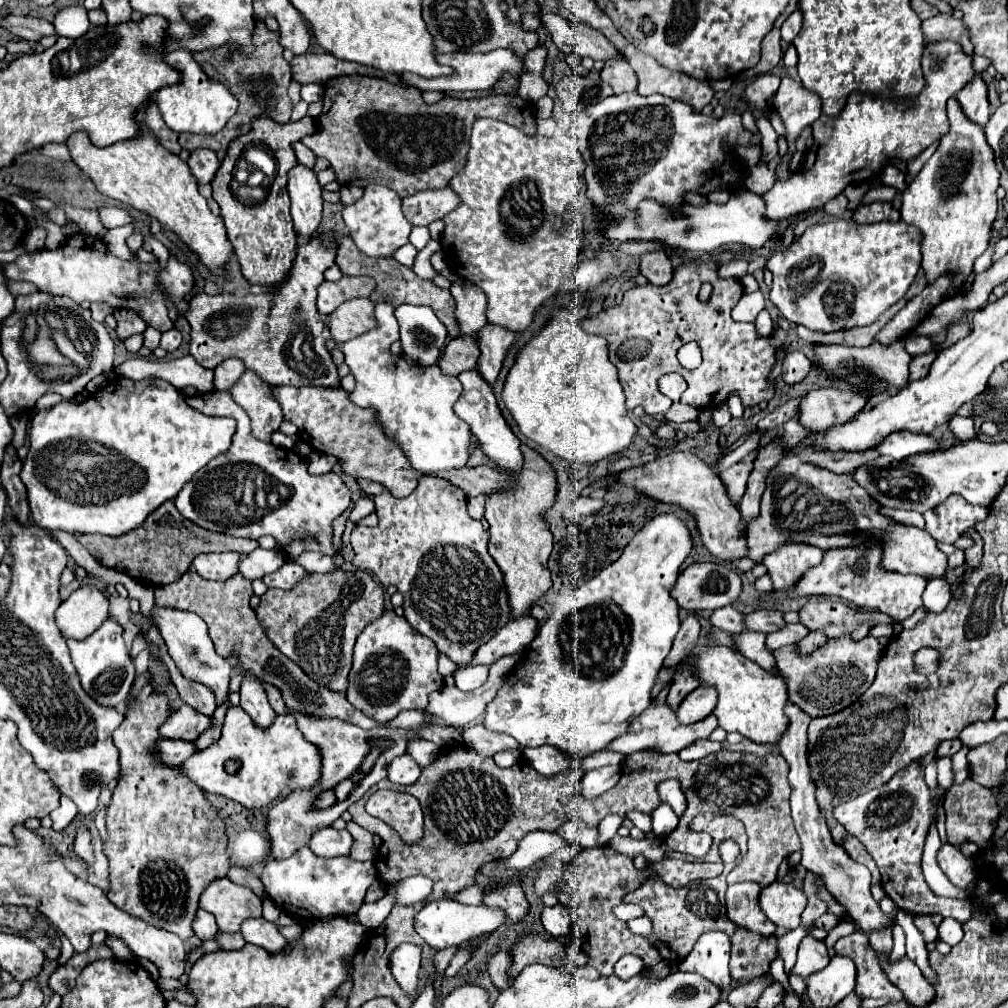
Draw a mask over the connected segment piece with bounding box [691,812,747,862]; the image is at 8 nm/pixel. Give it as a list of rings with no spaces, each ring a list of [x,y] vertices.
[[[705,812],[705,814],[699,814],[691,820],[691,826],[697,826],[699,832],[709,832],[713,834],[713,848],[709,852],[709,856],[701,858],[701,862],[719,862],[721,856],[719,856],[719,844],[723,840],[735,840],[739,844],[739,858],[745,854],[747,850],[747,834],[745,834],[745,828],[739,820],[735,820],[735,816],[725,816],[725,814],[711,814],[711,812]]]

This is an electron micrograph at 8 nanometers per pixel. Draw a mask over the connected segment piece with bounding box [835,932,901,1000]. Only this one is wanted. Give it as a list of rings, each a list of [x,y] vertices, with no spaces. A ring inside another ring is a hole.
[[[857,932],[837,940],[835,952],[839,956],[847,956],[857,966],[857,986],[855,994],[861,998],[895,998],[901,1000],[899,990],[885,976],[877,954],[869,946],[869,938]]]

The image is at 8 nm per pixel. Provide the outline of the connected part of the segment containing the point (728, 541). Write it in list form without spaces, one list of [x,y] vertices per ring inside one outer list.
[[[671,452],[669,456],[657,458],[645,466],[623,470],[615,476],[613,486],[633,486],[639,492],[649,494],[651,498],[667,504],[675,504],[695,514],[701,540],[705,548],[719,560],[729,562],[735,558],[745,558],[749,552],[747,546],[747,526],[739,512],[739,506],[731,502],[721,478],[697,456],[691,452]]]

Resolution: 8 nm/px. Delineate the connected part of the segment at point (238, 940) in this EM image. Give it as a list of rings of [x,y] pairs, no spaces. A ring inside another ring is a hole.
[[[217,932],[217,942],[219,942],[221,950],[239,950],[239,948],[243,948],[243,944],[247,944],[239,932],[237,934],[227,934],[227,932],[219,934]]]

